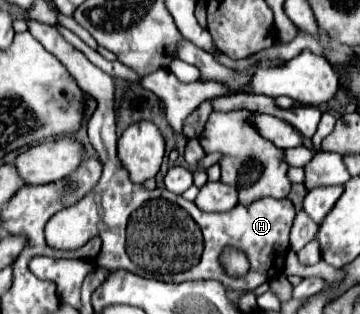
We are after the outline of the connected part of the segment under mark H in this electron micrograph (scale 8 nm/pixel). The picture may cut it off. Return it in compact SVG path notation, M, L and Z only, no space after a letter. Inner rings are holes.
M27 19L29 33L53 53L73 75L77 85L97 101L97 111L89 119L89 139L103 163L103 175L97 187L75 205L55 213L45 225L47 243L53 249L75 249L83 247L95 235L101 235L103 249L97 257L97 265L107 271L127 269L141 277L155 277L169 283L183 283L193 279L215 279L227 289L251 291L261 283L279 277L285 267L289 253L289 229L295 217L295 207L289 199L259 199L247 207L237 205L225 213L205 213L197 209L197 225L193 217L193 203L181 195L169 193L167 189L145 191L143 185L129 181L125 169L117 159L117 135L115 135L115 81L111 75L95 67L81 51L69 45L63 35L49 25ZM177 217L177 219L175 219ZM173 229L173 231L171 231ZM101 231L101 233L99 233ZM233 245L247 253L251 269L245 277L229 277L219 265L223 247Z

